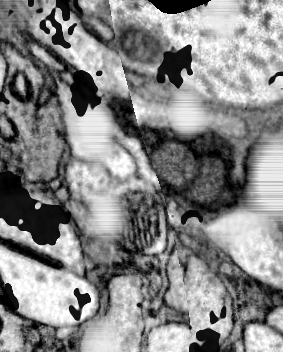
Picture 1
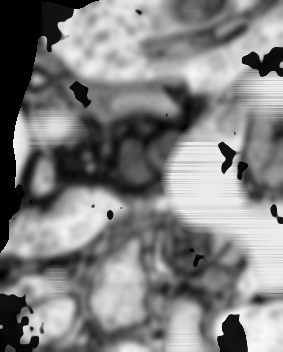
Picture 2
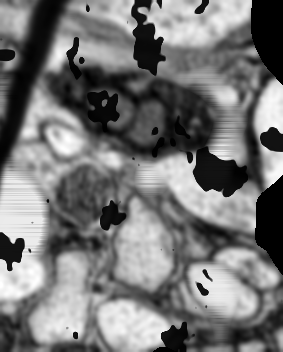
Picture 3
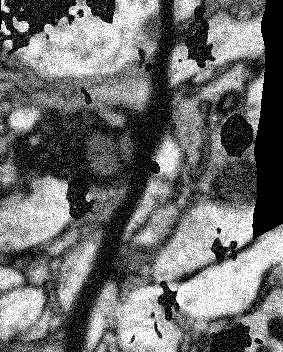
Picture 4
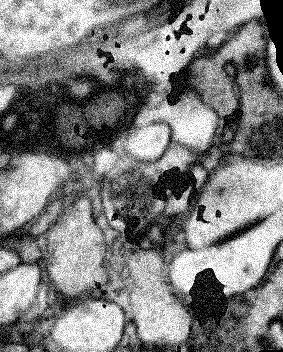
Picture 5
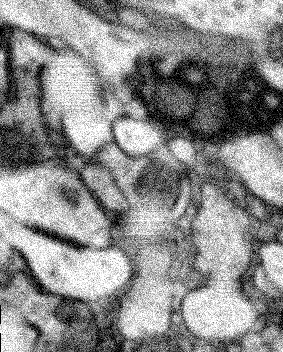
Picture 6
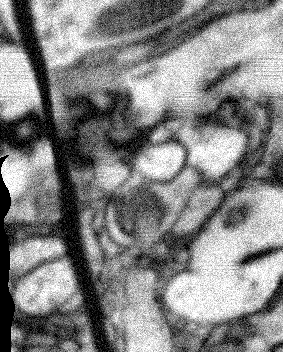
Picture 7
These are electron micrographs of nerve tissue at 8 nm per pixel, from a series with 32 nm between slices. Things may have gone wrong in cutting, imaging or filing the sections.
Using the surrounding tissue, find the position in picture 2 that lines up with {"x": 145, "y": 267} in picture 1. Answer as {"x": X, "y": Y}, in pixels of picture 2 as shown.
{"x": 170, "y": 289}

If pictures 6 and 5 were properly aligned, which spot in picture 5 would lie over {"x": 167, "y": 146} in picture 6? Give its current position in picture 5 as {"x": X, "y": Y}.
{"x": 119, "y": 156}

